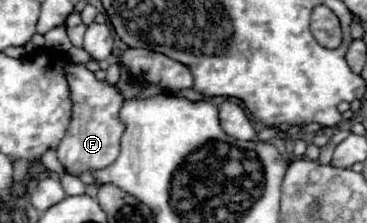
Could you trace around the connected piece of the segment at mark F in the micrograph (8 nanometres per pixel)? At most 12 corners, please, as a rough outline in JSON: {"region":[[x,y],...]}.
{"region":[[80,63],[58,159],[72,173],[118,157],[124,97]]}

